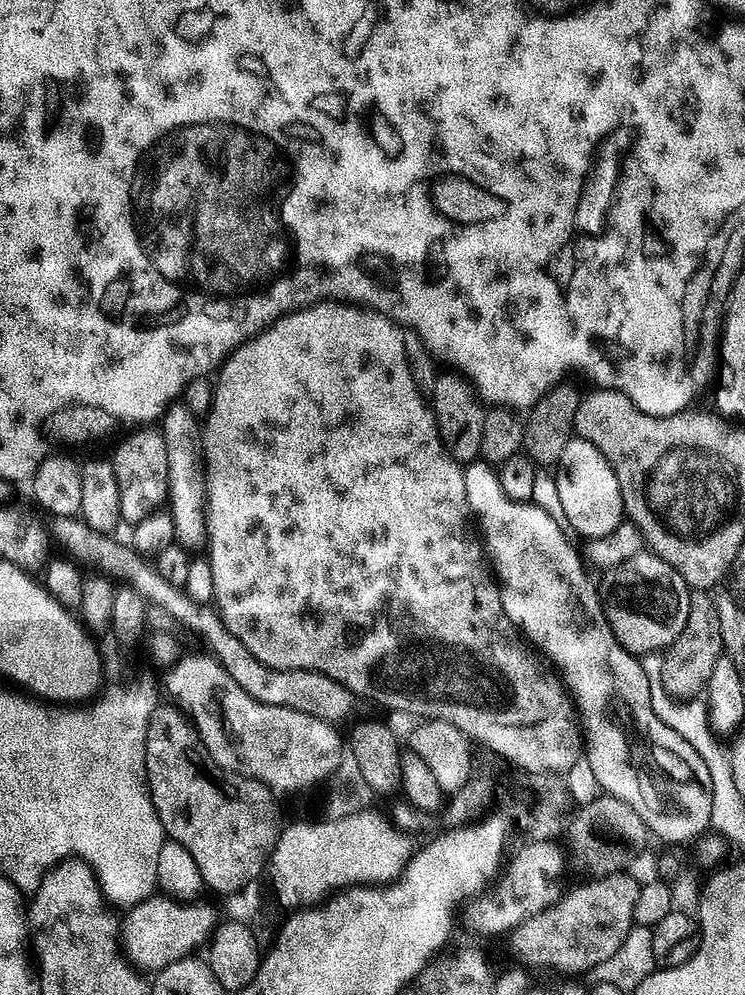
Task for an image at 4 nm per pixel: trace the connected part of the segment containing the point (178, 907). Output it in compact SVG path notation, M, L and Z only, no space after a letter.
M153 894L147 900L133 904L127 909L125 916L128 917L122 920L118 928L122 937L122 952L128 964L145 973L155 974L170 966L170 962L178 962L183 956L195 953L195 948L200 943L201 947L211 937L218 923L215 910L204 903L184 903Z

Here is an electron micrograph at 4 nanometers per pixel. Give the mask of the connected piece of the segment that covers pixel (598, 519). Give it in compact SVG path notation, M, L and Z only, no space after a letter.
M574 436L562 450L562 457L555 467L558 498L565 511L568 528L583 539L596 539L610 534L624 520L624 503L617 475L609 460L592 442Z

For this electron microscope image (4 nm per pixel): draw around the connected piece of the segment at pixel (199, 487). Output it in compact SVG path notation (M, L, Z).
M176 402L165 411L158 424L166 442L168 463L168 504L174 522L175 543L181 548L203 549L208 543L208 482L204 474L204 445L202 424L182 402Z

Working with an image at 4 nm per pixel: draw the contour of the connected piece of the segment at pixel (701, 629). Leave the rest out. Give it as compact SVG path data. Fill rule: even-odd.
M693 591L690 598L690 614L686 614L686 626L682 630L682 634L678 634L676 641L663 653L664 661L658 665L662 686L668 691L668 695L677 702L687 702L699 697L707 689L710 674L714 674L714 662L718 662L718 658L723 655L725 655L725 651L722 642L722 626L718 622L715 599L707 591Z

